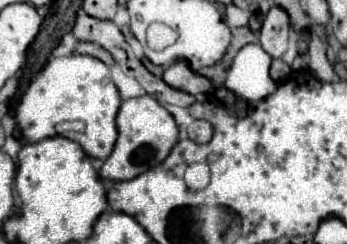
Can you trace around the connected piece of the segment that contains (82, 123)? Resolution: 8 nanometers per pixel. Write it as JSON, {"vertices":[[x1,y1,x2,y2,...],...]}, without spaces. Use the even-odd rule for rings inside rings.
{"vertices":[[72,53,70,57,50,59,32,79,16,107,16,121,30,143,57,134,76,141,88,157,106,159,116,143,116,113,120,103,118,89,110,79,110,67,96,57]]}

